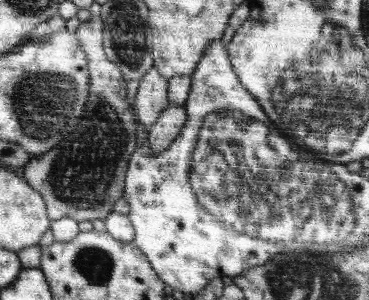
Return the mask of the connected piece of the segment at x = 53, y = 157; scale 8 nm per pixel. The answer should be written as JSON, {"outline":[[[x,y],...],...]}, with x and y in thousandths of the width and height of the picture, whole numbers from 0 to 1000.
{"outline":[[[249,53],[209,90],[206,117],[233,180],[247,303],[214,417],[171,470],[171,523],[165,490],[144,490],[117,520],[81,523],[65,557],[62,597],[117,650],[133,730],[282,733],[306,707],[312,670],[331,660],[333,617],[344,617],[344,543],[374,483],[369,377],[350,313],[339,310],[333,237],[279,167],[279,103],[271,57]]]}

